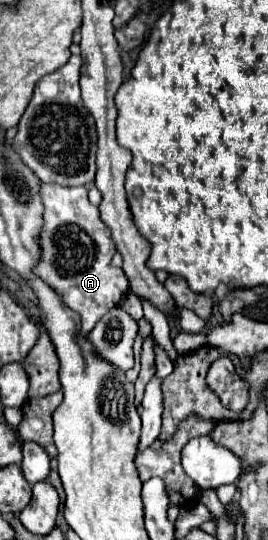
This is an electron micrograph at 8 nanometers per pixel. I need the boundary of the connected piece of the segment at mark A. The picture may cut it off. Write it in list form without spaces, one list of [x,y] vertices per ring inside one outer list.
[[[42,184],[44,224],[38,232],[38,246],[42,260],[34,266],[34,274],[58,292],[68,308],[80,314],[82,336],[90,334],[96,322],[130,290],[128,278],[120,268],[112,268],[110,258],[116,246],[110,238],[108,226],[100,218],[100,210],[88,202],[88,190],[62,188],[58,184]]]

